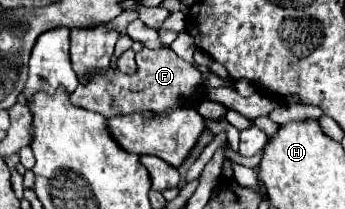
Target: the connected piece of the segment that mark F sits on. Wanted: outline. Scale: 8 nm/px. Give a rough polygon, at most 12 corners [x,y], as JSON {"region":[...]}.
{"region":[[173,49],[137,53],[137,71],[95,69],[73,103],[111,117],[203,99],[203,73]]}

